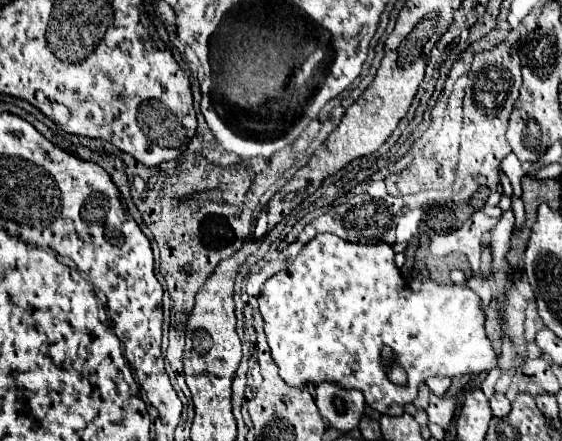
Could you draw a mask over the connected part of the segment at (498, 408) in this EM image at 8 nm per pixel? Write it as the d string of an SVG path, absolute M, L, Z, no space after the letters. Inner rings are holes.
M493 395L489 403L495 417L507 417L507 413L511 413L511 401L505 395Z

